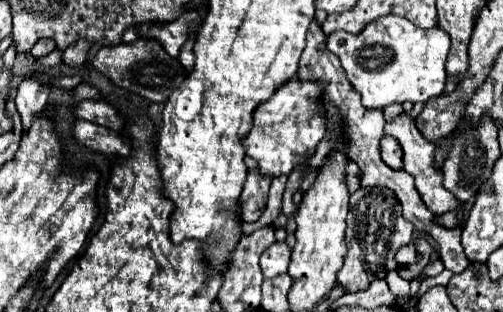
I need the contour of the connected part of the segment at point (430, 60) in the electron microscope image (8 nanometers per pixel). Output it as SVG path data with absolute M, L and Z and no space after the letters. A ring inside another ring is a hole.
M383 16L361 34L337 30L327 36L327 48L339 56L349 82L363 96L365 108L385 108L393 102L427 102L445 90L445 60L451 38L441 28L421 30L405 18Z

